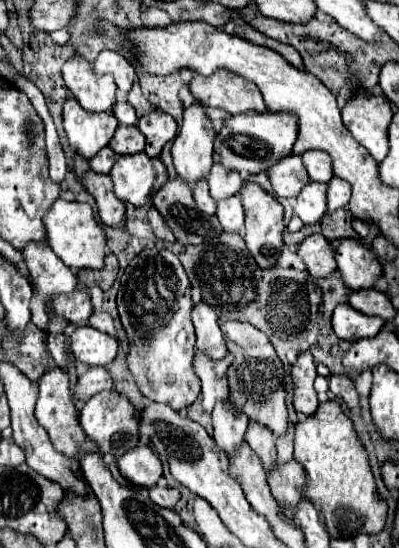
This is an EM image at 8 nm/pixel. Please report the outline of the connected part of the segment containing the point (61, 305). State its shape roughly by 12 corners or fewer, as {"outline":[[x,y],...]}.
{"outline":[[85,290],[59,294],[53,308],[75,326],[85,326],[93,314]]}

